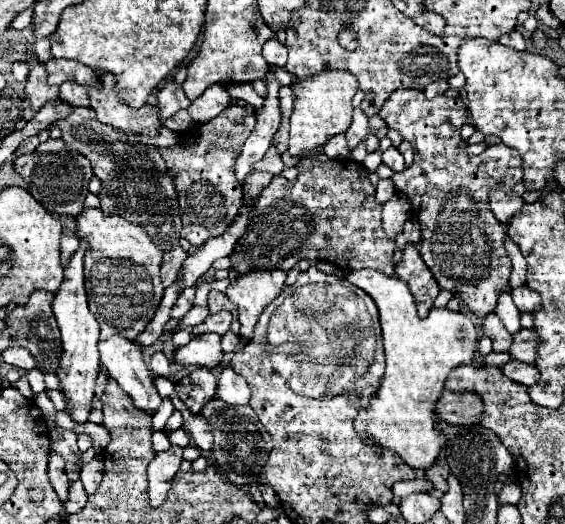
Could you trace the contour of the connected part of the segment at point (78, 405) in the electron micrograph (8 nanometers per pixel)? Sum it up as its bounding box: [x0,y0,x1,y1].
[53,242,99,422]

